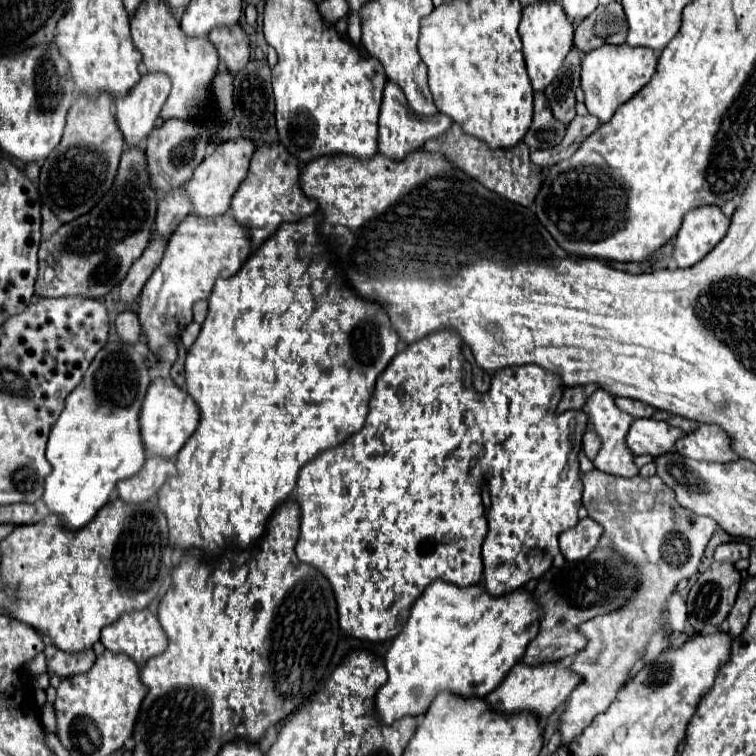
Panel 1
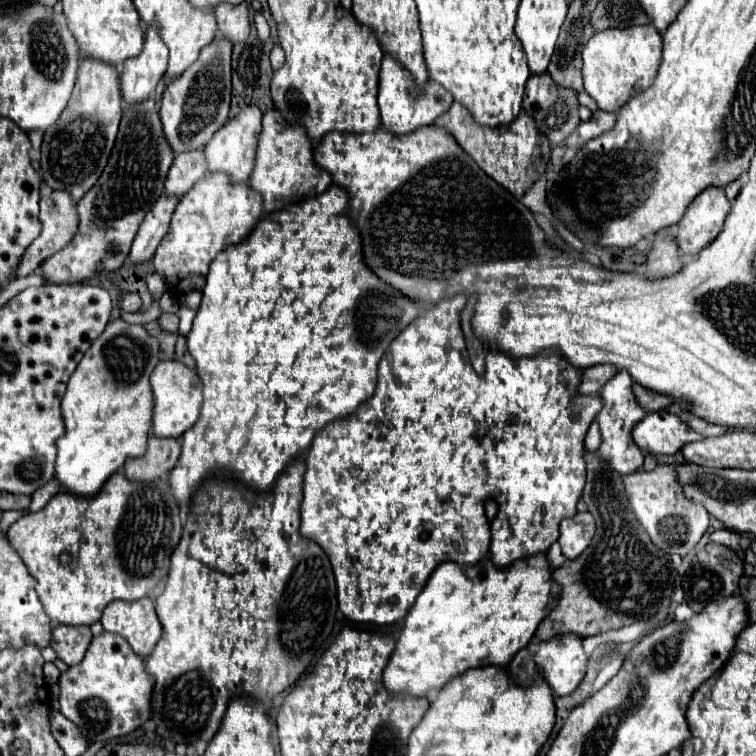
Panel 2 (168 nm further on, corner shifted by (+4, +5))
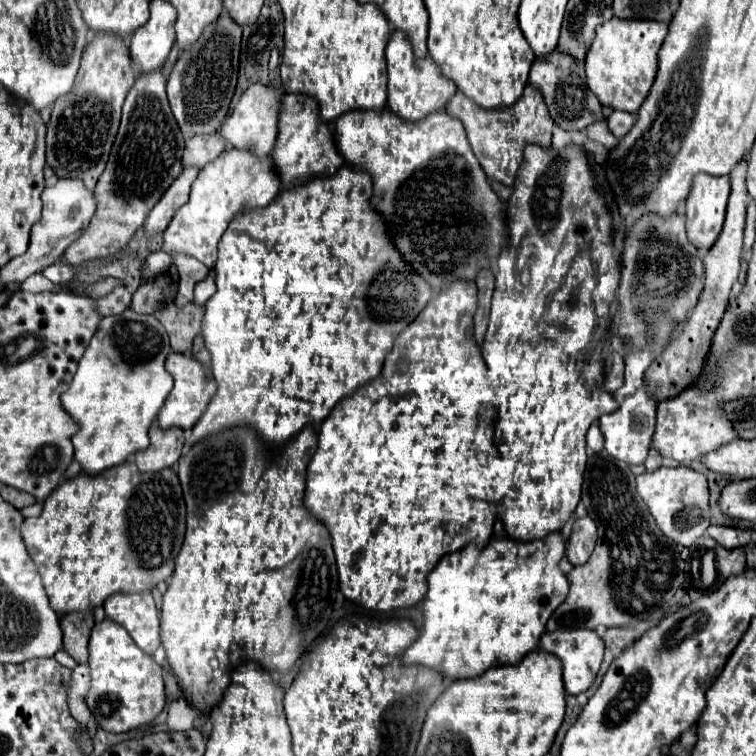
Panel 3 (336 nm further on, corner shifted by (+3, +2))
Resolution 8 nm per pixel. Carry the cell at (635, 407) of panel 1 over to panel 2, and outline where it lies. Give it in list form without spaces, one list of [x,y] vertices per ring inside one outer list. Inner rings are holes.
[[[636,382],[632,384],[632,390],[634,390],[634,396],[636,396],[638,404],[640,404],[646,412],[660,412],[660,410],[668,408],[668,406],[674,402],[674,398],[670,398],[670,396],[666,396],[666,394],[658,394],[658,392],[654,392],[654,390],[648,390],[648,388],[644,388],[644,386],[636,384]]]

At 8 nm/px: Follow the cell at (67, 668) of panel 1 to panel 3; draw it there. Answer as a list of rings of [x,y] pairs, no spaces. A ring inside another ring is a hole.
[[[67,613],[61,619],[63,649],[77,663],[87,663],[87,643],[91,629],[93,629],[93,613]]]

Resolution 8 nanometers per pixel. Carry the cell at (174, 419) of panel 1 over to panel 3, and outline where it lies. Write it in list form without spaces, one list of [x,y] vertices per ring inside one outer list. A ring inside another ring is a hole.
[[[171,353],[165,361],[165,369],[173,377],[175,385],[157,417],[157,423],[161,429],[171,429],[171,427],[191,429],[199,421],[199,417],[205,413],[207,403],[215,393],[215,381],[211,377],[207,377],[207,373],[199,361],[195,361],[193,357],[185,357],[181,353]]]

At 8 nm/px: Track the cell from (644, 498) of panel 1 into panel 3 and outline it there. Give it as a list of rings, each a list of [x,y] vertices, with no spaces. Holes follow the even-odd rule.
[[[659,467],[653,473],[643,473],[637,477],[637,493],[643,497],[661,533],[683,547],[691,547],[711,525],[707,477],[689,467]]]

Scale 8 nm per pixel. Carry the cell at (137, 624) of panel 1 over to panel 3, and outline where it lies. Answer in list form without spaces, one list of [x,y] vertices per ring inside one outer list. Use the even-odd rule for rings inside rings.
[[[151,593],[137,595],[111,595],[105,601],[107,619],[119,623],[129,631],[133,641],[145,653],[155,653],[159,641],[159,611]]]

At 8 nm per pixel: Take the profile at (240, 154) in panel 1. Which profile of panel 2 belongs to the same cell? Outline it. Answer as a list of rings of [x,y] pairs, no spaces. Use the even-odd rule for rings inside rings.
[[[258,106],[242,108],[232,120],[228,120],[214,136],[212,142],[206,144],[206,160],[210,172],[226,172],[234,182],[244,182],[250,178],[256,162],[256,146],[262,130],[262,112]]]

